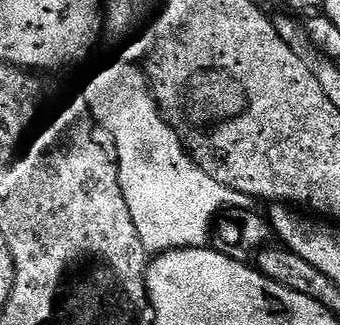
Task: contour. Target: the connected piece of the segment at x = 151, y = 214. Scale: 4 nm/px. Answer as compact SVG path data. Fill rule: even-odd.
M120 59L114 61L114 65L109 65L106 69L99 70L86 83L85 89L83 88L83 96L89 101L93 118L109 132L117 148L117 170L119 171L119 183L123 187L123 199L127 199L127 211L131 211L131 219L135 219L135 231L139 231L139 239L143 243L146 254L156 255L159 253L170 253L172 249L199 249L208 246L211 241L214 221L217 220L222 210L234 204L235 194L233 190L225 189L223 183L215 183L215 179L211 179L211 175L207 175L207 171L203 171L203 167L199 167L193 162L193 158L189 156L185 145L181 142L181 136L169 126L164 113L157 108L157 101L153 98L150 90L146 70L137 63L126 63Z

